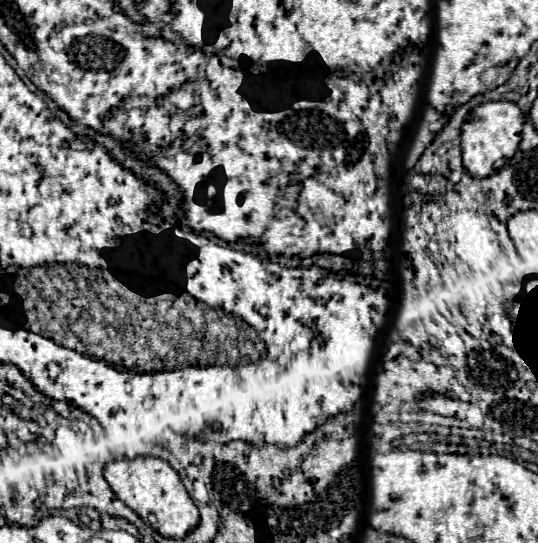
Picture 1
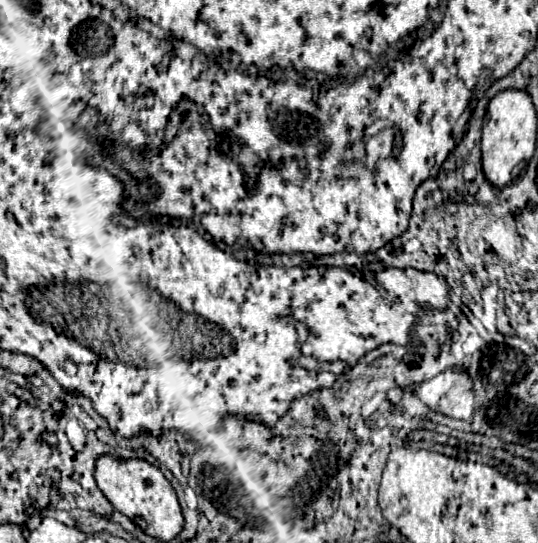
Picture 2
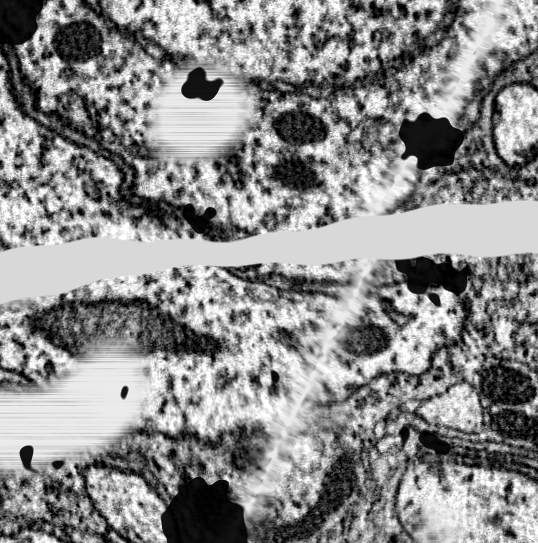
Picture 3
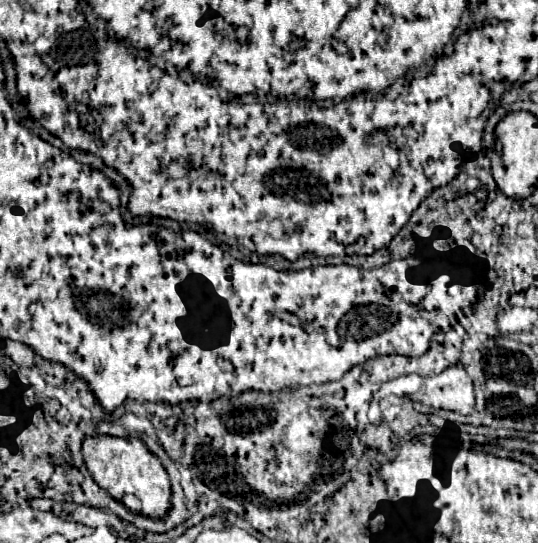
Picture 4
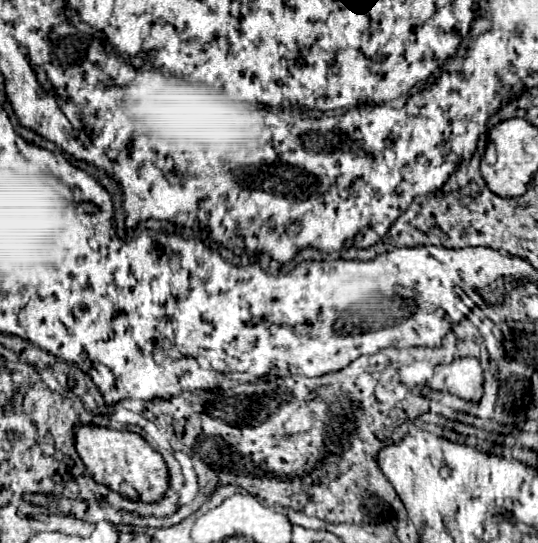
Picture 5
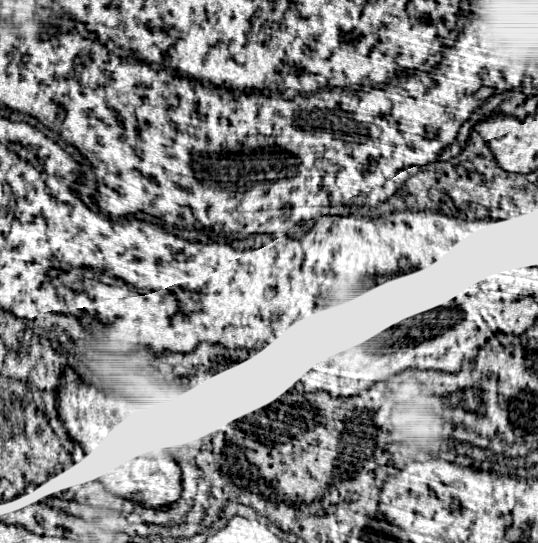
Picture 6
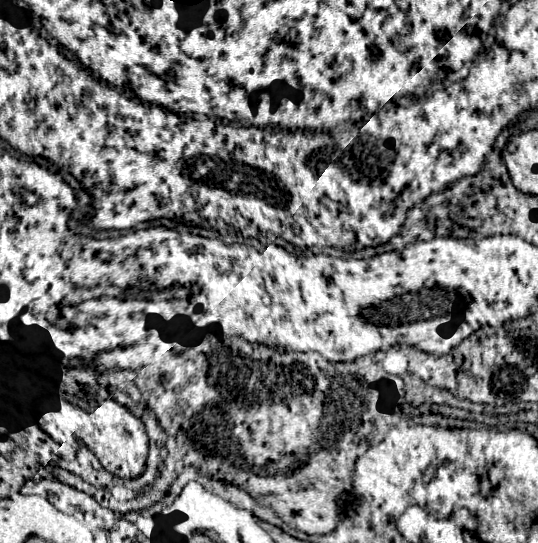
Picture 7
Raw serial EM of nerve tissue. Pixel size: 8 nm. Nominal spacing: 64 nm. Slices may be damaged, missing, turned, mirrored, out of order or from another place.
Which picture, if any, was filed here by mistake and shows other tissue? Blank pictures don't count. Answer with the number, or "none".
none

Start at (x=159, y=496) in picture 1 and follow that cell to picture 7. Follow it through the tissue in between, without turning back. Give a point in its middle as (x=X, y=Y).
(x=117, y=441)

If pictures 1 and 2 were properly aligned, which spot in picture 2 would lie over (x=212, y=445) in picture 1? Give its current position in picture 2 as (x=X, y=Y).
(x=199, y=455)

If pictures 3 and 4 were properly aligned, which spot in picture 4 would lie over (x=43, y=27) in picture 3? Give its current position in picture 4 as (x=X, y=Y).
(x=48, y=32)

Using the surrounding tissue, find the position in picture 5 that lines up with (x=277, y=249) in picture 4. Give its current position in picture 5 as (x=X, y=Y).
(x=269, y=250)

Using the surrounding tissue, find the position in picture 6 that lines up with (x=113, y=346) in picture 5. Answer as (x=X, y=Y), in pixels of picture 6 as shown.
(x=119, y=306)

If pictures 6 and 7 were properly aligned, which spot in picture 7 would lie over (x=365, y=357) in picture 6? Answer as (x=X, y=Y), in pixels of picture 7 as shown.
(x=350, y=330)

